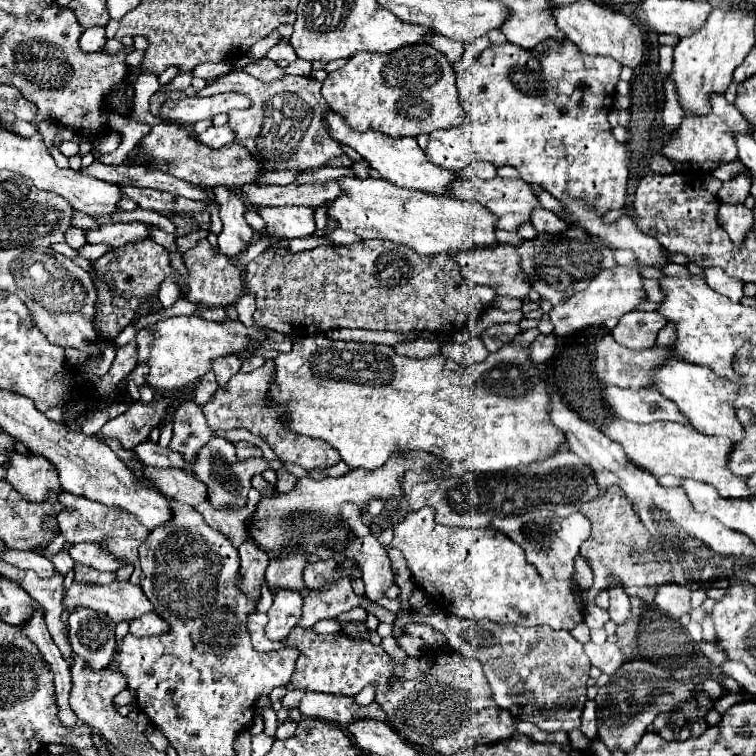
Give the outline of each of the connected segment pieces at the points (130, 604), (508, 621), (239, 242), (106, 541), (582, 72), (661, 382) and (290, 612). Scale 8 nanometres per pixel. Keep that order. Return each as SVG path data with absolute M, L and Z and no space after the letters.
M74 581L72 587L64 591L62 605L68 611L74 611L74 607L88 607L108 613L114 623L138 619L154 609L142 589L130 581L114 581L110 585L88 585Z
M422 507L414 513L408 513L404 521L394 525L394 539L390 547L402 551L408 561L408 569L414 581L426 591L430 603L444 613L458 615L462 619L482 619L488 617L492 623L500 625L550 625L552 629L572 629L584 619L584 609L578 603L578 587L572 581L542 581L540 573L526 561L524 549L508 539L504 533L482 527L482 529L464 529L464 527L444 527L434 521L434 509Z
M218 185L218 187L212 187L212 191L220 205L220 219L224 223L222 233L218 235L220 253L234 259L238 253L242 253L250 245L254 231L244 219L246 207L242 197L238 197L234 189L226 189Z
M80 497L80 509L68 513L62 511L58 517L58 525L60 525L60 533L64 533L68 543L82 543L82 541L98 541L102 547L106 547L112 555L116 555L118 559L138 565L138 547L146 541L148 537L148 529L142 529L142 525L138 523L138 519L122 509L110 509L106 505L94 503L90 499Z
M546 41L532 51L512 43L492 45L484 49L468 71L456 75L460 103L466 113L462 125L430 133L426 155L434 165L450 171L462 171L474 161L486 161L496 167L512 165L526 183L542 187L558 201L582 199L600 215L610 209L622 209L630 173L628 149L614 139L608 123L620 69L618 61L586 55L572 41Z
M670 359L664 367L654 369L652 379L654 379L654 389L658 389L664 397L674 401L678 405L678 409L690 419L694 429L698 429L700 433L716 435L716 437L728 437L736 443L742 439L742 433L744 433L742 423L736 417L734 405L730 405L730 401L734 401L734 397L738 397L736 383L718 377L712 369L706 369L706 367L694 365L694 363L690 365L686 361L678 361L678 359Z
M280 589L274 595L274 603L268 611L268 625L266 625L266 637L272 641L284 641L294 625L298 625L302 615L302 595L300 591L292 589Z

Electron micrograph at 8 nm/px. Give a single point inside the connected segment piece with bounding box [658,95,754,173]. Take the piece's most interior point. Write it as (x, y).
(706, 142)

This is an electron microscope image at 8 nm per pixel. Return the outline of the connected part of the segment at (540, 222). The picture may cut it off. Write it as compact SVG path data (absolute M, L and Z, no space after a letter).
M538 207L532 213L532 225L534 225L534 229L538 233L550 233L550 235L570 229L570 225L564 219L560 219L556 213L550 213L550 211L542 209L542 207Z

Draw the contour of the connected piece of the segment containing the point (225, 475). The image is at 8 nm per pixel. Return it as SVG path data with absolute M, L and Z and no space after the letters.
M212 437L194 457L192 463L192 475L202 481L208 487L208 501L214 509L242 509L248 503L248 491L250 491L250 479L256 473L264 473L266 469L278 469L282 467L280 461L266 461L266 459L244 459L240 461L236 457L234 445L224 437Z

